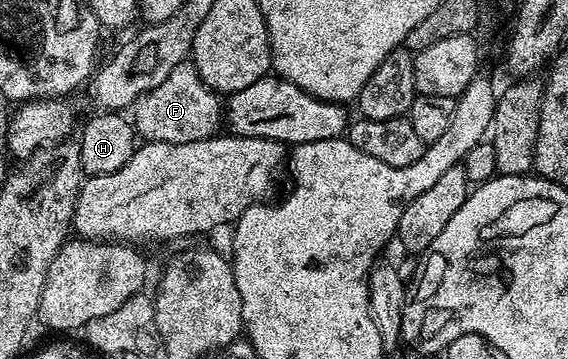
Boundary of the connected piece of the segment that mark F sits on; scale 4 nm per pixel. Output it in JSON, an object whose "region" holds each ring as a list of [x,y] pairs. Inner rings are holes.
{"region":[[[188,61],[177,65],[177,69],[173,69],[173,73],[169,73],[161,85],[157,85],[157,89],[145,93],[136,101],[133,126],[136,136],[148,143],[188,143],[210,139],[220,130],[224,115],[220,96],[207,88],[195,64]]]}

